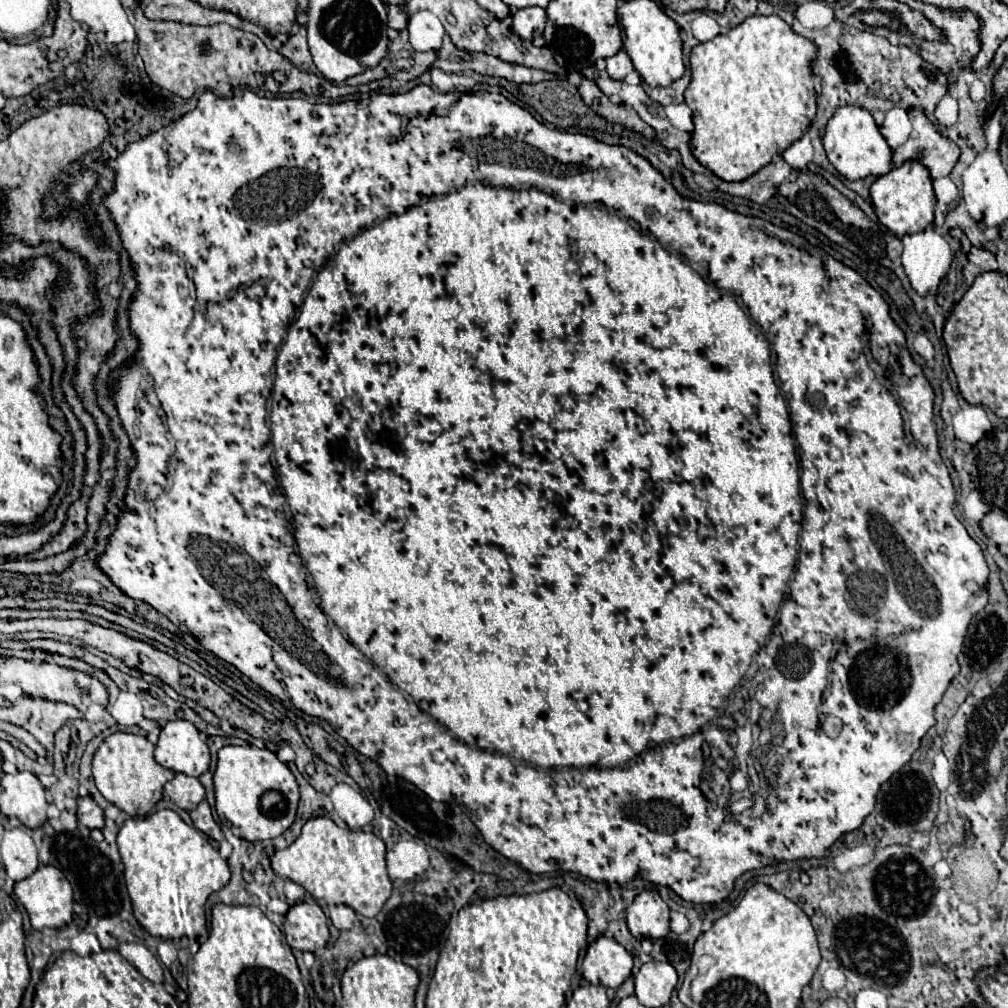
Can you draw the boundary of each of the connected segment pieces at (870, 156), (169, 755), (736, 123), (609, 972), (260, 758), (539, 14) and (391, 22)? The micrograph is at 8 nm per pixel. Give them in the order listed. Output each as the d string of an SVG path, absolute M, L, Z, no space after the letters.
M840 106L834 116L826 124L826 132L822 138L826 156L830 164L846 178L846 180L860 180L866 176L884 176L892 170L892 150L880 134L872 114L864 108L856 106Z
M172 720L162 728L154 758L160 766L172 772L182 772L196 778L210 766L208 746L200 740L200 732L188 720Z
M752 16L740 26L730 28L728 34L720 34L710 42L694 46L690 52L692 82L684 90L694 122L690 134L694 158L720 180L742 182L764 168L774 154L782 154L796 142L816 116L816 90L810 68L812 56L816 56L816 46L796 34L778 16Z
M600 936L596 938L590 946L588 952L584 956L582 962L582 976L590 982L590 984L604 984L606 988L620 988L620 984L630 976L632 972L632 956L626 952L626 948L622 944L618 944L614 938L606 938Z
M224 746L218 750L214 772L216 814L222 822L230 822L244 840L268 840L288 830L296 818L298 784L290 768L282 764L274 752L256 746Z
M520 8L512 14L512 30L522 40L534 40L542 36L546 26L546 12L542 8Z
M388 6L388 26L394 30L404 30L408 24L408 16L400 6Z

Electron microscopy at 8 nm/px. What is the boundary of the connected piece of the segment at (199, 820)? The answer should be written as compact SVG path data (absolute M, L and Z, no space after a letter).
M202 800L202 802L198 804L198 808L190 812L190 818L192 818L194 826L196 826L200 832L204 832L206 836L214 838L216 842L222 842L222 840L224 840L224 834L222 834L220 826L214 822L212 810L210 810L210 806L208 806L206 800Z

